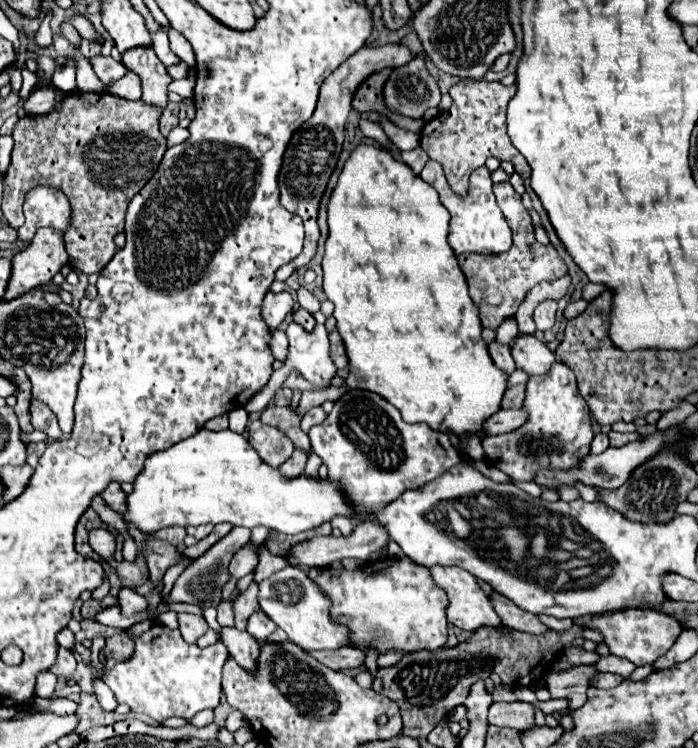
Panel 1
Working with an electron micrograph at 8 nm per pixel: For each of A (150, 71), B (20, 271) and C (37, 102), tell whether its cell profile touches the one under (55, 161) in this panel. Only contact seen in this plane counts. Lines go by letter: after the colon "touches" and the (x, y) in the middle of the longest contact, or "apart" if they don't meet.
A: touches (150, 103)
B: touches (66, 249)
C: touches (39, 115)

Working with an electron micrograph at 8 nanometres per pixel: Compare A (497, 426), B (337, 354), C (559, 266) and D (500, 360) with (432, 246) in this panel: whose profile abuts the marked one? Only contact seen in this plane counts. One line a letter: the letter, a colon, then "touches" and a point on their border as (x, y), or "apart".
A: touches (486, 419)
B: touches (344, 346)
C: touches (468, 291)
D: touches (494, 363)

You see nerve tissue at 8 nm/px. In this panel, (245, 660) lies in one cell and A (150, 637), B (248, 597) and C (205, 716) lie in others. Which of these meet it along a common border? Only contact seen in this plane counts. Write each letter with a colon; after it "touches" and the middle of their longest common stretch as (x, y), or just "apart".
A: touches (224, 647)
B: touches (239, 628)
C: apart

